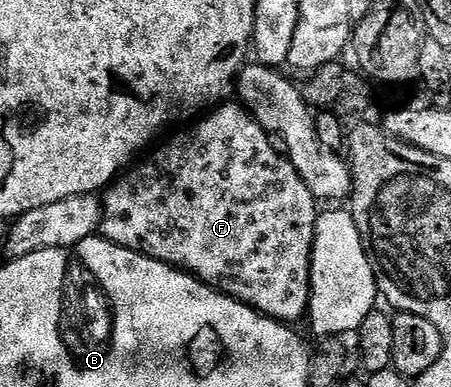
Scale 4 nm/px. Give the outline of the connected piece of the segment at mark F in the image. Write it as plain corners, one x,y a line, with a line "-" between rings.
221,103
211,114
197,119
195,123
188,126
193,126
193,128
188,128
185,132
170,137
153,156
145,155
139,163
129,167
119,179
103,189
104,209
102,210
99,235
126,250
134,250
143,256
161,260
163,264
169,264
172,268
178,268
181,272
188,273
189,276
195,276
203,284
208,284
216,291
250,306
256,312
262,313
263,316
269,316
271,320
279,320
282,324
292,326
297,323
295,320
300,320
307,314
308,303
313,303
314,300
312,295
312,247
316,233
318,201
310,194
306,182
302,180
298,170
294,170
287,155
277,147
273,137
265,132
264,127
252,117
252,113
239,103
228,103

